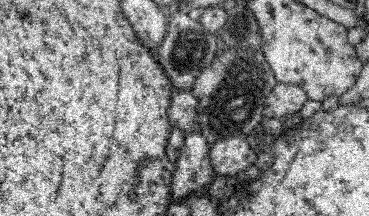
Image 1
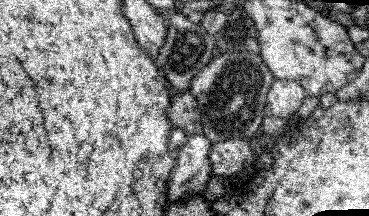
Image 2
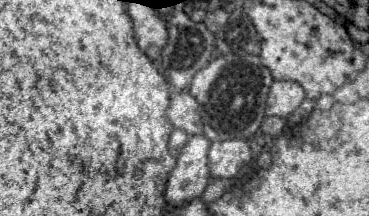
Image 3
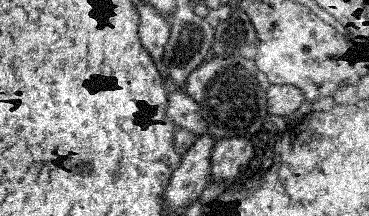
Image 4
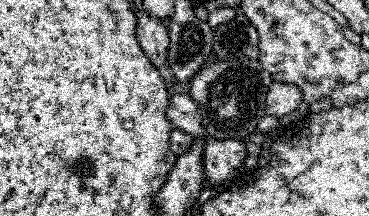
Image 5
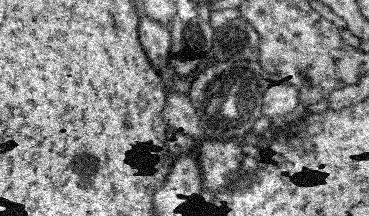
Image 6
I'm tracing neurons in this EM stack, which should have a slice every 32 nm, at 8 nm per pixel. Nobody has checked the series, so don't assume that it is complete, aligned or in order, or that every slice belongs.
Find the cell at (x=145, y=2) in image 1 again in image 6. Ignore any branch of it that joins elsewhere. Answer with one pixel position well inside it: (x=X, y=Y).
(x=157, y=41)

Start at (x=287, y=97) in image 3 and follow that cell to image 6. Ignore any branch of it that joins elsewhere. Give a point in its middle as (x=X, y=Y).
(x=280, y=99)

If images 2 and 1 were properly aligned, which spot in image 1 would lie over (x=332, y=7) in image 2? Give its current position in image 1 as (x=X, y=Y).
(x=332, y=3)

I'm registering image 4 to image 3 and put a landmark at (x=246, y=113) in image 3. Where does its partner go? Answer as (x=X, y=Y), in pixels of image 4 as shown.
(x=248, y=113)

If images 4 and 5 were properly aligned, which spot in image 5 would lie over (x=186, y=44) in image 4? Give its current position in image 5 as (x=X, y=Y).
(x=187, y=46)

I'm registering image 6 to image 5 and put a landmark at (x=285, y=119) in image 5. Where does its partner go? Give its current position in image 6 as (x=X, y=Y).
(x=282, y=120)

